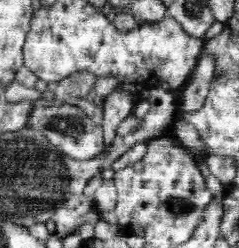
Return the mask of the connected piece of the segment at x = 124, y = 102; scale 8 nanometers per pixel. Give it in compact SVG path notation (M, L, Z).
M114 91L109 96L106 96L102 104L103 108L103 124L104 130L104 146L108 148L116 135L116 128L120 126L120 122L130 114L133 114L133 100L122 92Z

